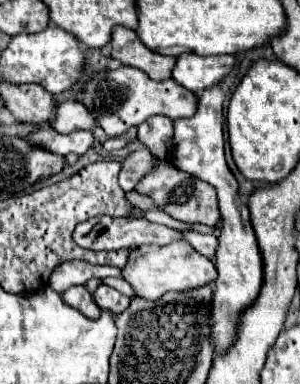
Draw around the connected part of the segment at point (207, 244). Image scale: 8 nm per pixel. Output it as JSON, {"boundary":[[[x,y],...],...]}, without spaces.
{"boundary":[[[184,231],[184,239],[202,255],[206,255],[208,259],[214,259],[216,255],[216,247],[218,247],[218,239],[214,235],[202,235],[196,231]]]}

